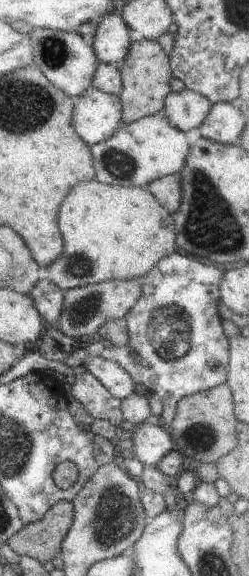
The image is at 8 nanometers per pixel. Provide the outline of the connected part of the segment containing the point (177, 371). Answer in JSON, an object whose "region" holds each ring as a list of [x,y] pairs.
{"region":[[[174,252],[162,258],[148,274],[140,278],[141,294],[138,302],[132,306],[125,317],[128,328],[128,346],[107,348],[102,346],[98,339],[80,344],[69,354],[63,363],[68,367],[84,365],[90,358],[102,358],[106,361],[116,362],[125,372],[128,372],[134,383],[144,385],[144,391],[155,393],[164,404],[161,423],[167,427],[172,424],[170,419],[176,416],[178,402],[182,398],[209,390],[214,386],[226,383],[228,376],[229,338],[222,328],[222,319],[218,313],[220,301],[219,288],[224,278],[224,273],[219,268],[199,262],[199,258]]]}

